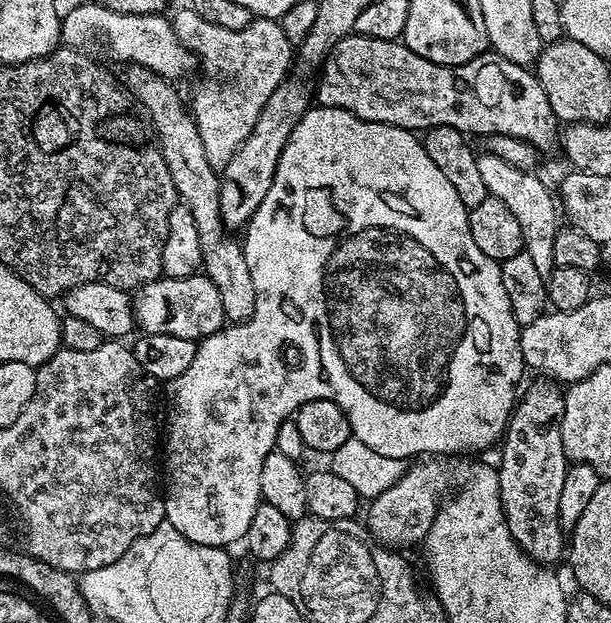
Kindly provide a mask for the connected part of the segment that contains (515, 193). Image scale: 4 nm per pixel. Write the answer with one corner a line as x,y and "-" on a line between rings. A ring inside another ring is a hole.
483,153
478,156
479,174
482,176
483,185
487,186
489,195
503,201
507,209
514,214
515,221
522,230
523,247
528,257
534,261
534,266
544,277
549,276
554,269
552,246
555,245
555,233
561,226
559,207
546,185
534,172
515,169
505,161
494,155

